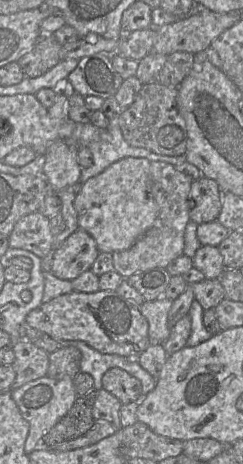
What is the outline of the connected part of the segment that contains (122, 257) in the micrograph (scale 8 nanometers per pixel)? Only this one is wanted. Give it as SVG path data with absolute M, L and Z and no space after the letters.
M151 161L150 193L158 205L158 215L151 228L129 249L112 253L114 270L123 278L154 268L166 268L171 261L183 255L185 229L190 221L189 193L192 182L174 165Z

